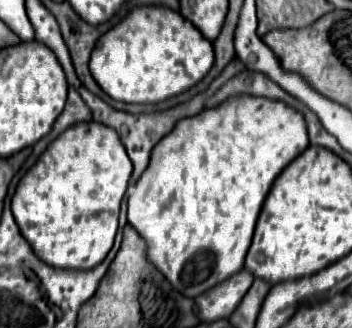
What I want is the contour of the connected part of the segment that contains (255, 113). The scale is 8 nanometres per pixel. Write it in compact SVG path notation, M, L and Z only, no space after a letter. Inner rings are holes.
M234 97L196 117L182 119L172 133L152 149L150 165L128 199L128 223L146 239L148 261L164 273L176 291L190 299L226 281L232 273L240 273L258 213L274 179L304 153L308 145L304 117L292 107L264 97Z

